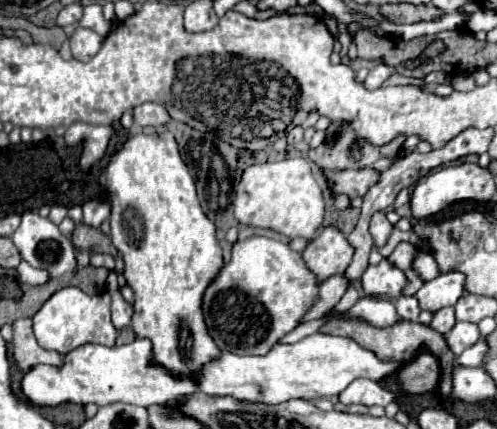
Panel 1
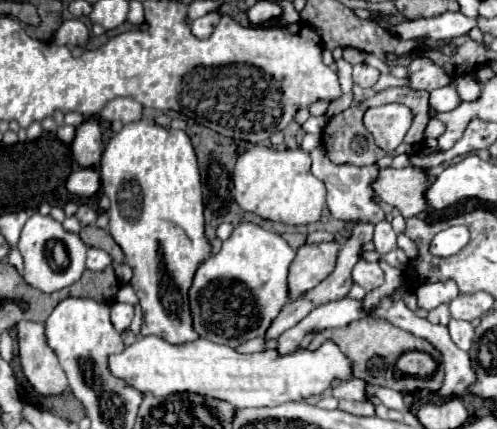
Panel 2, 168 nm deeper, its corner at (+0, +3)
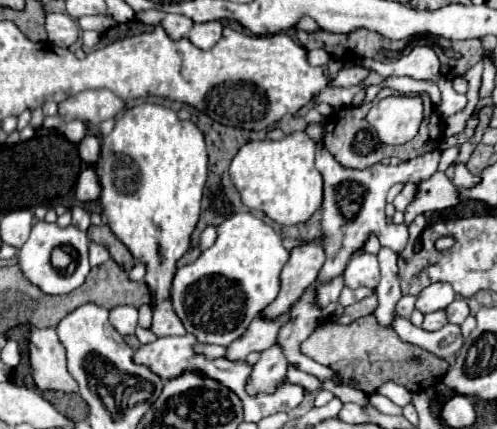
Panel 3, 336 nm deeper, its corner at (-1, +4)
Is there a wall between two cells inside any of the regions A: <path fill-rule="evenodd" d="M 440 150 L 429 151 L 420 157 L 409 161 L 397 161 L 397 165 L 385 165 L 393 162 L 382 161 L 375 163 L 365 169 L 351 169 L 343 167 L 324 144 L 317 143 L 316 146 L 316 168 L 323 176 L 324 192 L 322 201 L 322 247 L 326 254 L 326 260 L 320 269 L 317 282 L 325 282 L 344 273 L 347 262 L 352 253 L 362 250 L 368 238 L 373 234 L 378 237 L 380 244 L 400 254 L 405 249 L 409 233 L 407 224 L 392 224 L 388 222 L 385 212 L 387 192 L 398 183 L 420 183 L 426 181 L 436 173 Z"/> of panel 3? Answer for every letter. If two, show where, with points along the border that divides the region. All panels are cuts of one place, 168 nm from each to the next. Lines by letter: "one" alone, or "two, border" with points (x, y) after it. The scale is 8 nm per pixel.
A: one

